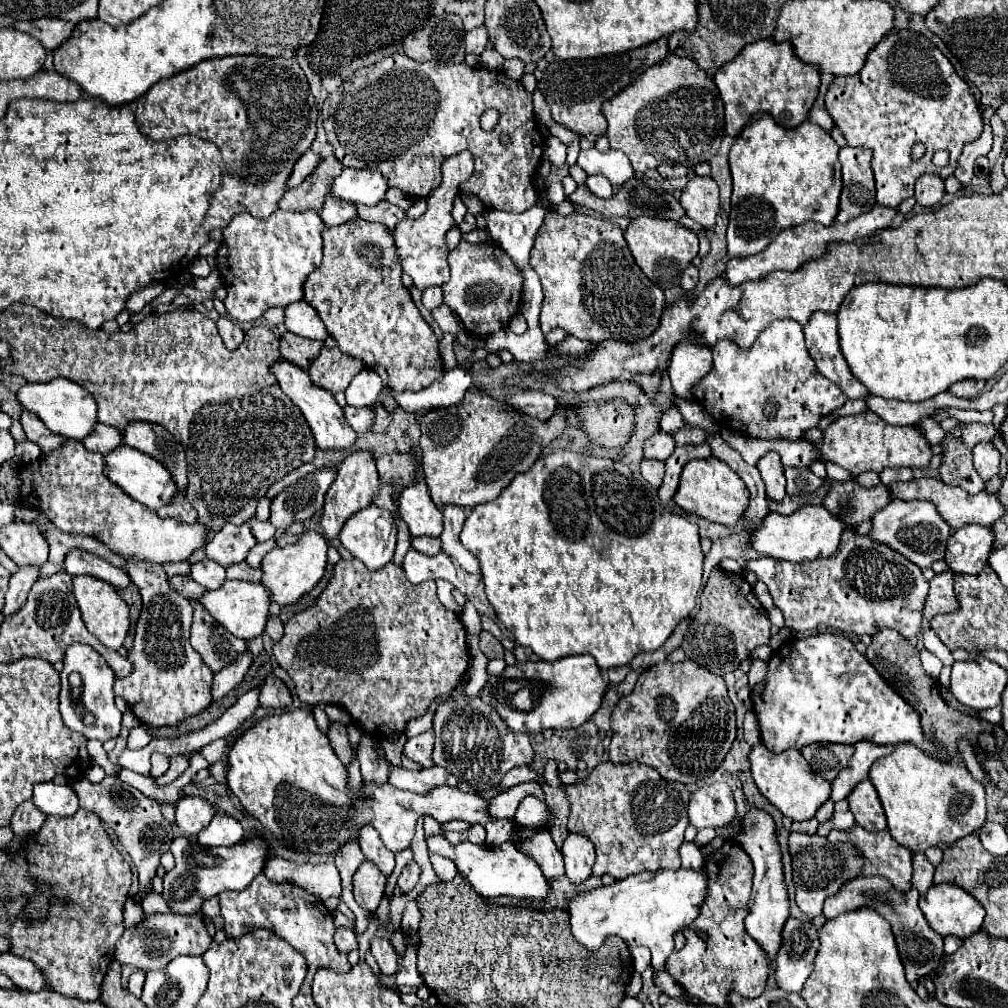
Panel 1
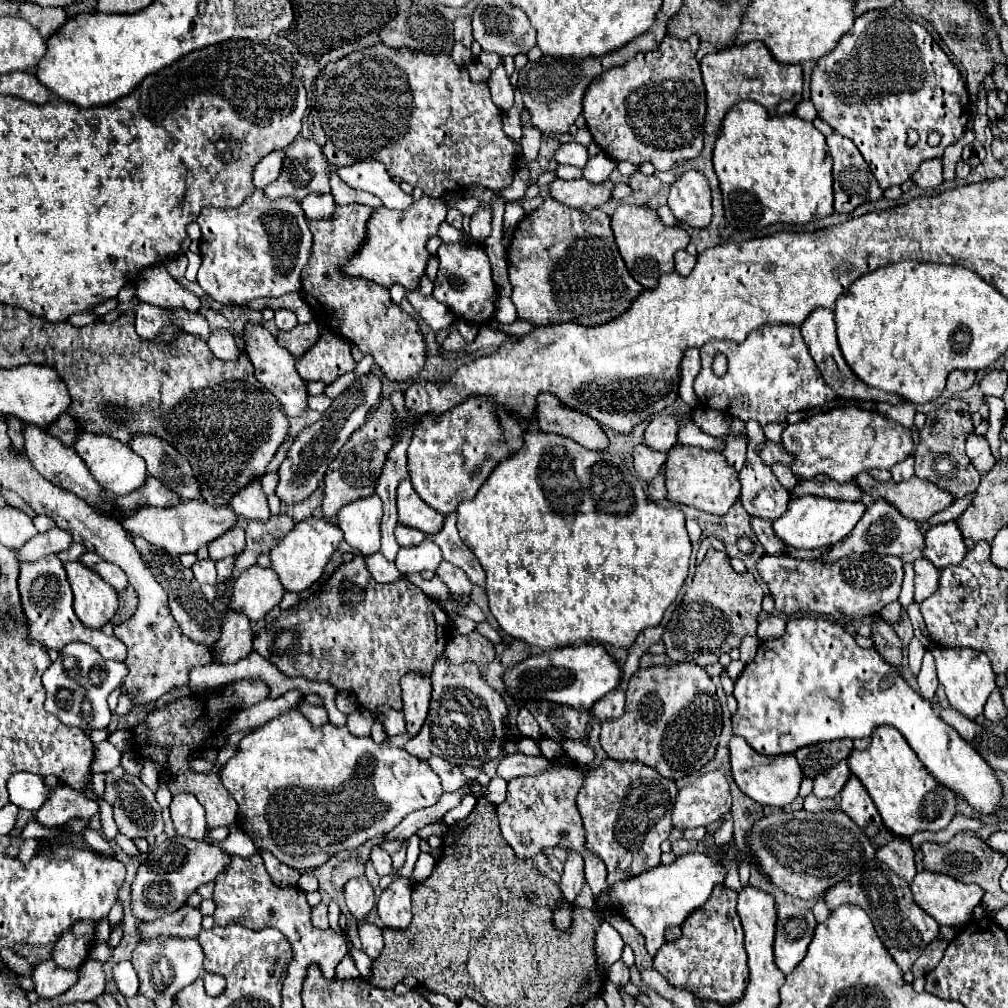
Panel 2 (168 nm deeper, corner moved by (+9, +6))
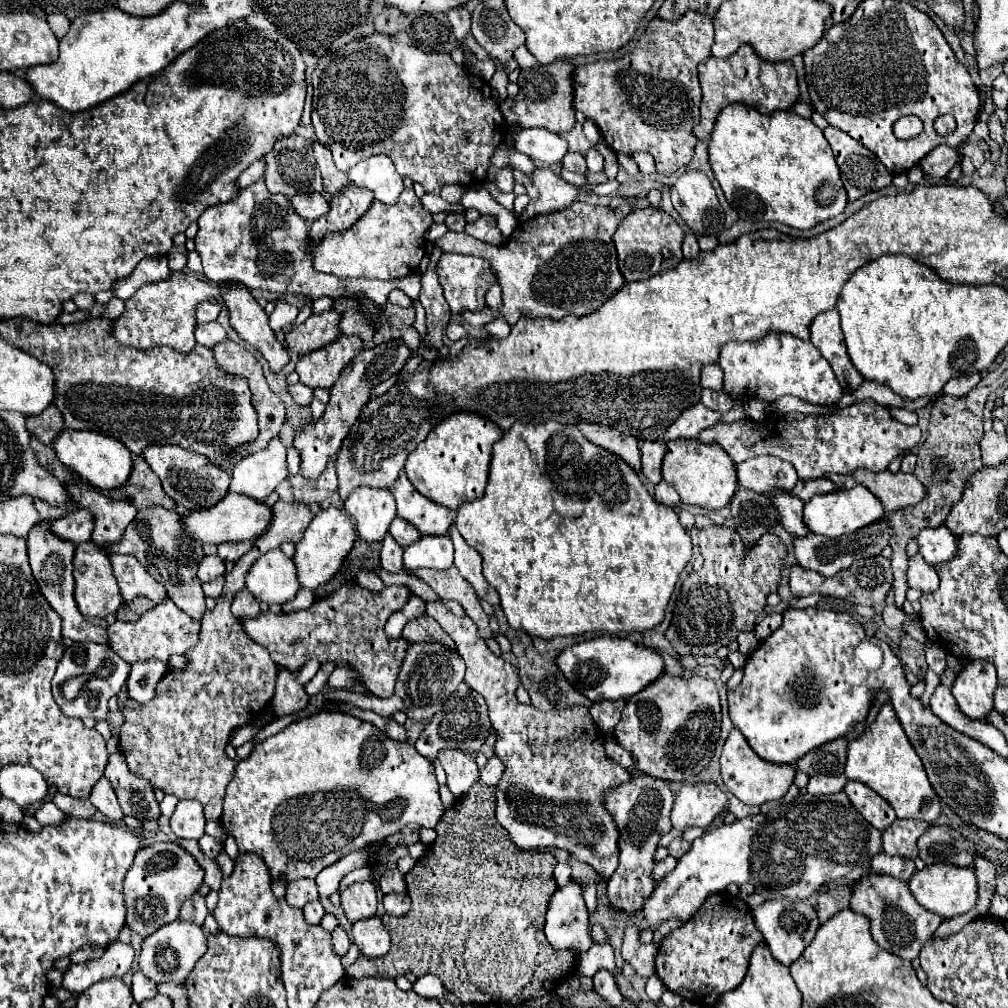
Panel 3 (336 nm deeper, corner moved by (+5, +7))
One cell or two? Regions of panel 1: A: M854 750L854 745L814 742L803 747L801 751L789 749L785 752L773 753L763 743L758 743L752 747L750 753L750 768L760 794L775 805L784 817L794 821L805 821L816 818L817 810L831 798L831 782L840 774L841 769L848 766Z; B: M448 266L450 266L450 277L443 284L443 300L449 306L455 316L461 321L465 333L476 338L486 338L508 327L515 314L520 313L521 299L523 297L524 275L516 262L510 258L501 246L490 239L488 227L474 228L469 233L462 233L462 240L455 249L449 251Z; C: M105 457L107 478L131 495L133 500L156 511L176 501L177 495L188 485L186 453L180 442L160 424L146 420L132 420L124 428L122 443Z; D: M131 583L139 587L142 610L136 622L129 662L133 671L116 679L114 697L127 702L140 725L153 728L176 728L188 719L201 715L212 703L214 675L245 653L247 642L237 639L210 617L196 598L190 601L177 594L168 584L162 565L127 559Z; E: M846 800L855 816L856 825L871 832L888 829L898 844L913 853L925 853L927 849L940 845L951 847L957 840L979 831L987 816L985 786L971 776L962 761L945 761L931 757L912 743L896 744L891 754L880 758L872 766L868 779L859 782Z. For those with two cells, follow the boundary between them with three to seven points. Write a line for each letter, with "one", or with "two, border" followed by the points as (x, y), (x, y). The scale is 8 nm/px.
A: two, border (800, 751), (807, 764), (830, 782)
B: two, border (462, 239), (472, 243), (480, 243), (490, 239)
C: two, border (122, 443), (124, 442), (155, 457), (171, 474), (180, 492)
D: two, border (190, 601), (193, 612), (192, 623), (189, 629), (189, 642), (213, 675)
E: two, border (869, 779), (882, 805), (886, 819), (886, 828)

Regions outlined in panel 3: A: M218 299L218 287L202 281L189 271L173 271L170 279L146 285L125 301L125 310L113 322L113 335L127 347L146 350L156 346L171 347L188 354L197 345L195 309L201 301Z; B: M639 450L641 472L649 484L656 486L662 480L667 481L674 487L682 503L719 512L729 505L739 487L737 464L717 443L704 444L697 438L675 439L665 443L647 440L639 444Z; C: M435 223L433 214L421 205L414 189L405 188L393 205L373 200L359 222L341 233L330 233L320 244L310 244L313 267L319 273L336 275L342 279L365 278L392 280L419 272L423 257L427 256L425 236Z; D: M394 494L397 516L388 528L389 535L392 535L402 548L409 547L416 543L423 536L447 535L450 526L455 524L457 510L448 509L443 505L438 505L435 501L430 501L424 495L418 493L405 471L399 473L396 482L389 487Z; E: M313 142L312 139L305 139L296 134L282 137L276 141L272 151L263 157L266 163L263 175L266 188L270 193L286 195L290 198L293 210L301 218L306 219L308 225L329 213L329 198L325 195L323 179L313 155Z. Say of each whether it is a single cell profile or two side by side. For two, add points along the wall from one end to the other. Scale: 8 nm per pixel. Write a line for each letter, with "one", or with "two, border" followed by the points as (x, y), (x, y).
A: one
B: two, border (664, 443), (665, 452), (661, 462), (661, 476), (663, 479)
C: one
D: two, border (397, 516), (407, 520), (422, 536)
E: two, border (324, 194), (314, 191), (296, 194), (290, 198)

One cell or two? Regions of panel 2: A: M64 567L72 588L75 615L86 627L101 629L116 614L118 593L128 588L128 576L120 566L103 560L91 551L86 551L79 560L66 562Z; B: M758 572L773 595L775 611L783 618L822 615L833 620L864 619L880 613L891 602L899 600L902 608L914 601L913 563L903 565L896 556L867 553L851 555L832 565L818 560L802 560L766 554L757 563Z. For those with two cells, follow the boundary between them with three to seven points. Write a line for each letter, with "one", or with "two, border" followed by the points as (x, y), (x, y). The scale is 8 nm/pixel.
A: two, border (78, 561), (81, 561), (95, 571), (117, 593)
B: two, border (903, 565), (903, 576), (898, 599)

